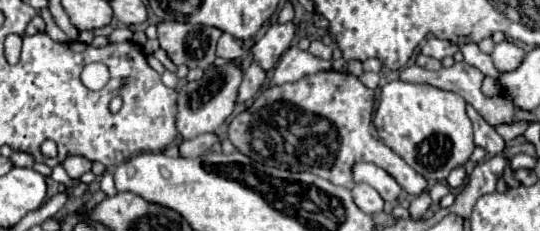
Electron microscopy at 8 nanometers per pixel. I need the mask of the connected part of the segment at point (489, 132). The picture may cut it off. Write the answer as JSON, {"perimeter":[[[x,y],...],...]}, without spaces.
{"perimeter":[[[467,105],[467,115],[473,121],[473,131],[475,131],[475,145],[483,147],[489,155],[497,155],[505,149],[505,141],[503,137],[487,123],[483,123],[483,117],[471,107]]]}

